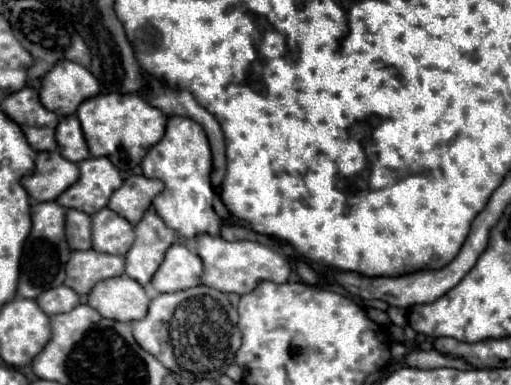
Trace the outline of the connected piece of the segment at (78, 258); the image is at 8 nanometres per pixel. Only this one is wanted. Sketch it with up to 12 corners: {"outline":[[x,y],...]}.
{"outline":[[93,248],[71,252],[65,286],[85,296],[121,276],[125,258]]}

